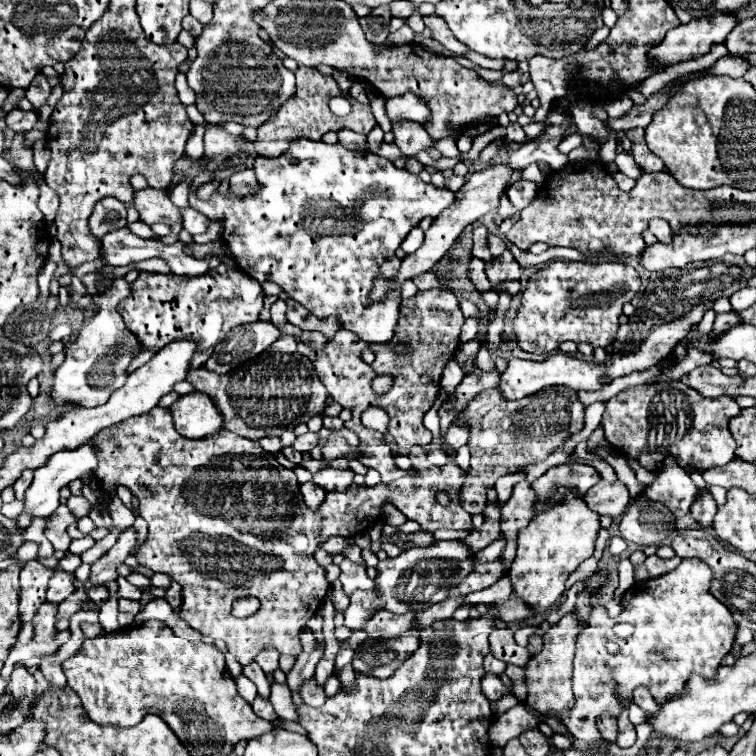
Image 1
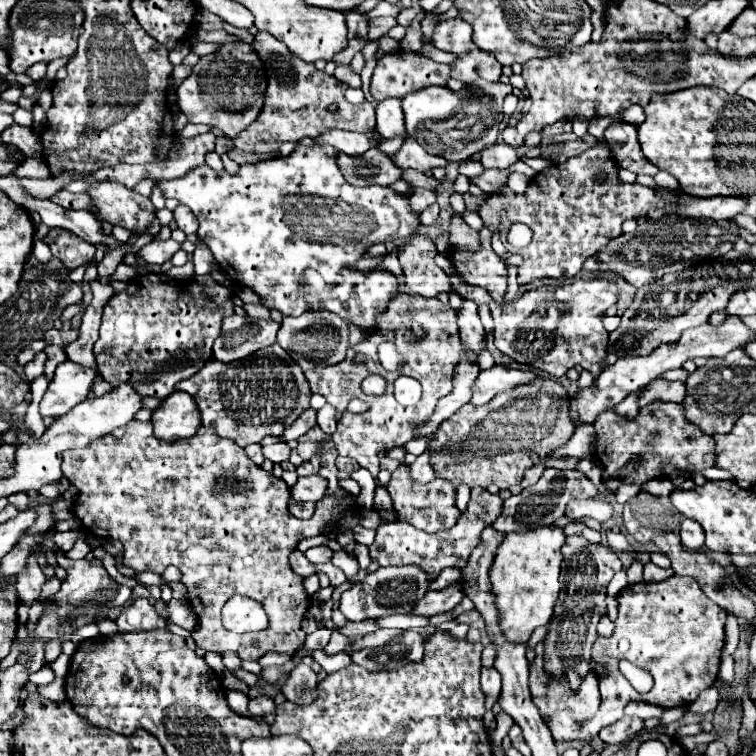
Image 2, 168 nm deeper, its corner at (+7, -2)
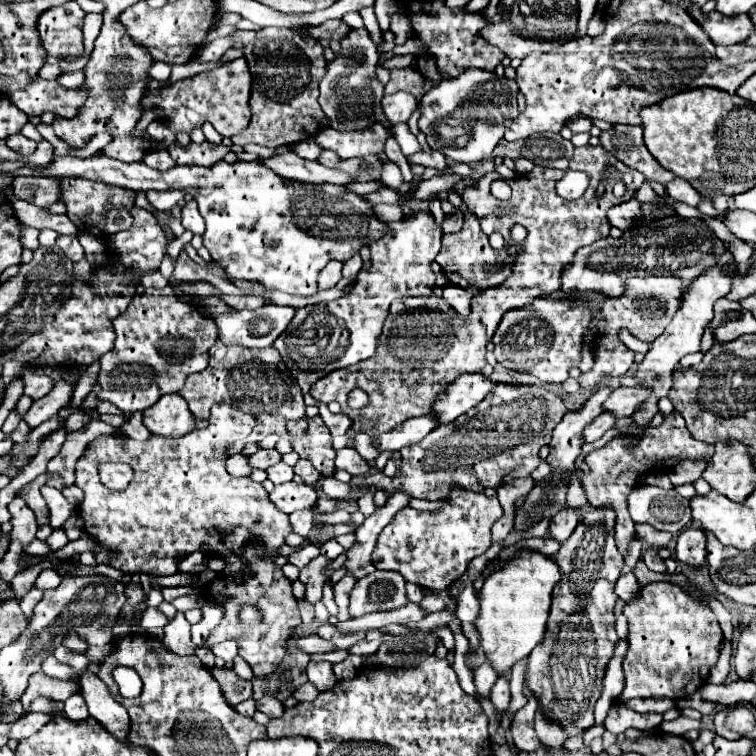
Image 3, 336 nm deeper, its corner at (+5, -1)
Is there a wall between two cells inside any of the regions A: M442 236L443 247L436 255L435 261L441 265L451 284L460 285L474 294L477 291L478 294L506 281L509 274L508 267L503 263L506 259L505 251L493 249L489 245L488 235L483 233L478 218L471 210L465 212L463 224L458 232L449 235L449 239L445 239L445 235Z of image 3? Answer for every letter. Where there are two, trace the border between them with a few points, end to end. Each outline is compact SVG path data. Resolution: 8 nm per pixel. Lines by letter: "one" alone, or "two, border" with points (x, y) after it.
A: one

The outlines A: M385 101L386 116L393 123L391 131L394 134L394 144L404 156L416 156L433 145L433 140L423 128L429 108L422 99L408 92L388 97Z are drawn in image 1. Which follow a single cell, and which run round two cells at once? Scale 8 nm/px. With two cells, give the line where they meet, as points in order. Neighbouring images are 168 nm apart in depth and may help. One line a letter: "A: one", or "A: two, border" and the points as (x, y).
A: two, border (393, 123), (398, 119), (409, 119), (422, 124)

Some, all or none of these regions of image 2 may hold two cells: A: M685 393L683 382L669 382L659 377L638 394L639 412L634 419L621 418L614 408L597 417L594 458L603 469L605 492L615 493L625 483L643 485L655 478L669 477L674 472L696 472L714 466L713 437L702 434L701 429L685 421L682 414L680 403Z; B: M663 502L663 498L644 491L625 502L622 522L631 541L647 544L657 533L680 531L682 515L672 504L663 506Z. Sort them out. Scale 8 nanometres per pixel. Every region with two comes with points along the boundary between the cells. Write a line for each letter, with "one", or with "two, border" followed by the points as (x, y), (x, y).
A: two, border (679, 403), (674, 401), (655, 401), (639, 409)
B: one

